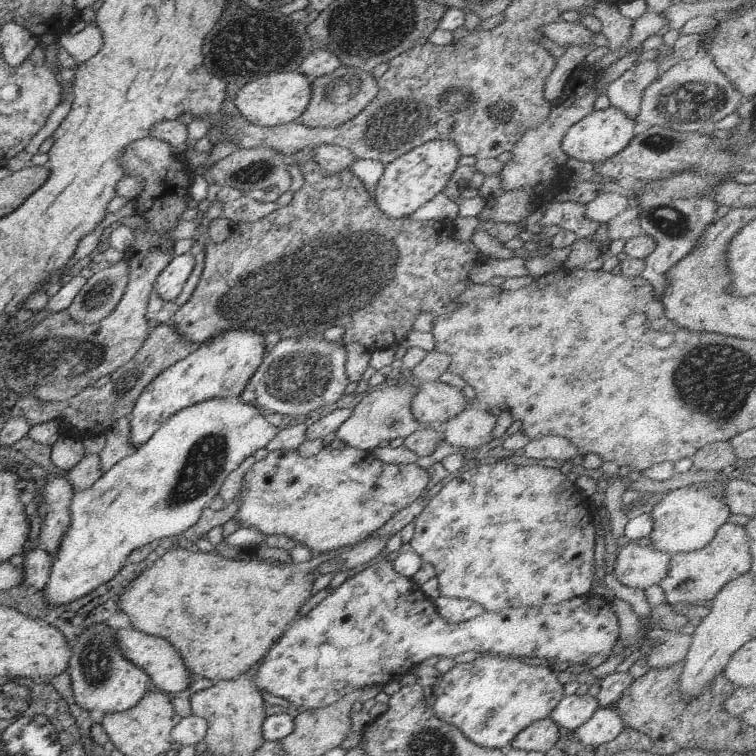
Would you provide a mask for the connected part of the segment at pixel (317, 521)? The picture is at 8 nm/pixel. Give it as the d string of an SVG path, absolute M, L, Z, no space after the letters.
M350 444L343 448L325 446L314 456L302 456L295 450L276 450L269 452L266 458L256 460L246 472L242 490L237 496L240 506L233 518L240 526L254 528L265 537L284 534L297 544L308 546L316 556L321 551L330 552L361 543L397 512L416 502L425 492L429 481L428 472L416 463L386 464L380 462L372 452L361 451Z

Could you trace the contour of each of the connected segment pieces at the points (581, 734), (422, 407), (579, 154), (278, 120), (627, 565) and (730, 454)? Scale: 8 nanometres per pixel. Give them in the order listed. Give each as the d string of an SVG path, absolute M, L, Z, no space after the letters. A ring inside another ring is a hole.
M615 707L598 708L590 720L576 728L574 734L587 746L597 747L614 740L625 725Z
M438 381L419 382L418 392L412 398L412 414L422 426L442 426L469 407L463 392L458 387Z
M610 106L605 109L593 110L566 132L560 148L566 152L568 157L574 158L574 160L592 162L595 165L622 152L632 142L632 138L639 129L640 126L637 120L628 118L628 114L622 112L620 108Z
M298 71L270 74L243 86L236 94L234 104L247 120L256 127L270 127L296 120L306 110L312 96L311 83Z
M636 540L626 544L624 548L616 551L616 562L614 562L614 574L624 586L646 590L653 585L659 585L664 576L668 574L668 564L671 555L665 552L655 551L651 546L638 546Z
M714 440L693 454L692 468L694 470L715 470L722 473L737 461L731 440Z

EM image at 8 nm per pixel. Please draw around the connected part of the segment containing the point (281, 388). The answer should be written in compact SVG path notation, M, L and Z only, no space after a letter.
M323 334L282 339L252 375L249 387L256 398L254 404L264 412L299 416L337 402L351 382L346 376L346 345L327 341Z

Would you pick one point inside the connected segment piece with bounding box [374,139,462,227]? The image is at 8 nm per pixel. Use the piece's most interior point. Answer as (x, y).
(408, 182)

